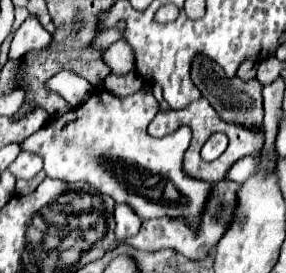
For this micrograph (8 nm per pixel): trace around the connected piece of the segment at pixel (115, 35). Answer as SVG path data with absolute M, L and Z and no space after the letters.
M120 20L115 28L101 31L96 36L96 39L92 44L93 49L104 50L108 48L112 43L122 39L125 25L125 20Z

